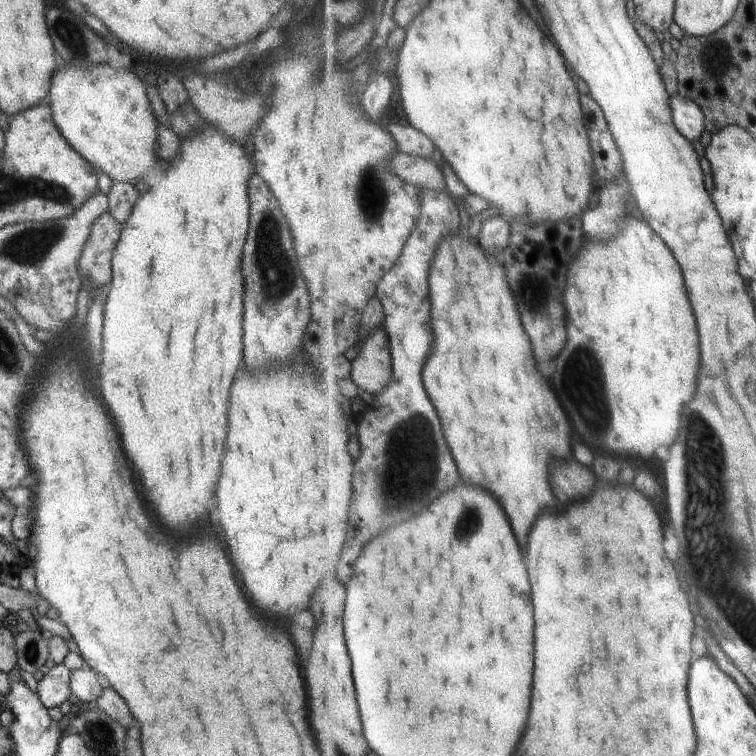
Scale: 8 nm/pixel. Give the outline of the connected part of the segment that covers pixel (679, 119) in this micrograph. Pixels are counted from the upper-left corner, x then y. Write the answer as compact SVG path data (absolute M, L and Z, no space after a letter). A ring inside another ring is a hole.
M680 92L674 96L672 104L674 104L674 116L678 128L686 132L686 138L700 142L707 130L707 116L702 107Z

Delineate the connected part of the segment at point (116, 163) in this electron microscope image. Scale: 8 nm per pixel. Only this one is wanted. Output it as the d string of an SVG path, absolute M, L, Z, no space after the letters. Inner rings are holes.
M109 63L96 64L88 68L74 68L72 64L70 66L61 64L50 78L50 94L47 102L50 104L56 128L82 158L114 182L136 186L138 182L149 181L148 176L156 174L156 170L160 168L156 142L158 142L158 126L161 124L154 116L146 94L146 85L133 70L118 72Z

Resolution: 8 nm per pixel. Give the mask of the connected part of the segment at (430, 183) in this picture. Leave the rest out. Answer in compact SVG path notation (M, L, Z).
M400 149L392 156L392 164L394 164L394 172L398 176L402 176L404 182L408 182L412 186L424 191L431 189L434 191L445 191L446 182L442 176L442 170L438 166L436 160L432 158L422 158L422 156L414 156Z

